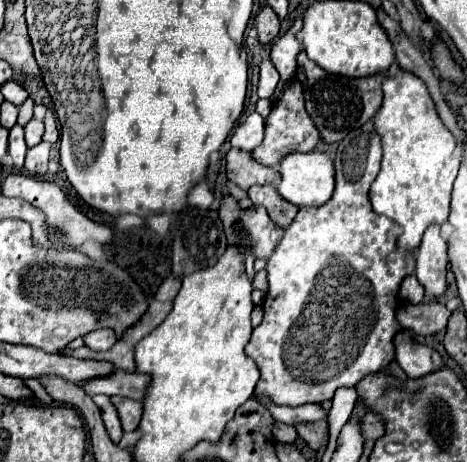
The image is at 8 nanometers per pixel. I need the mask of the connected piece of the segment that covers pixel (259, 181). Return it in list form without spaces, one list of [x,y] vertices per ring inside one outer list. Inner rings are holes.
[[[230,149],[226,155],[226,173],[232,183],[248,191],[252,185],[278,185],[280,173],[276,167],[266,167],[256,163],[256,159],[240,149]]]

